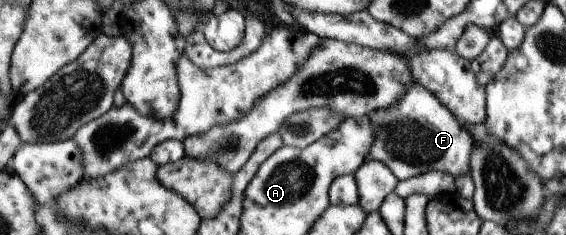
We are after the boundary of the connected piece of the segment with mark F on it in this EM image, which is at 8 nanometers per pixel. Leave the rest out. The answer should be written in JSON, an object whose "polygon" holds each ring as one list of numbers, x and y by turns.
{"polygon":[[411,83,391,107,372,112,369,119,371,127,375,127,375,139,367,159,387,165,398,181,430,171,441,171,454,178,470,175,469,159,475,139,471,139,447,107,419,84]]}

